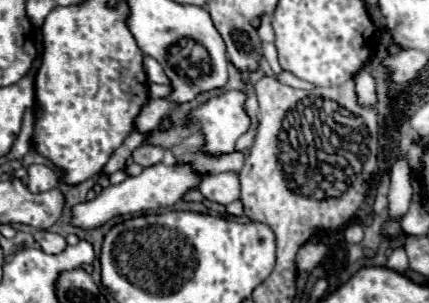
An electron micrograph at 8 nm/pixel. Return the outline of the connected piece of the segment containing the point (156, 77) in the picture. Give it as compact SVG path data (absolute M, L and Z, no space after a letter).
M153 57L145 59L145 71L147 71L147 81L149 83L165 83L165 85L169 83L169 79L163 73L163 67Z

